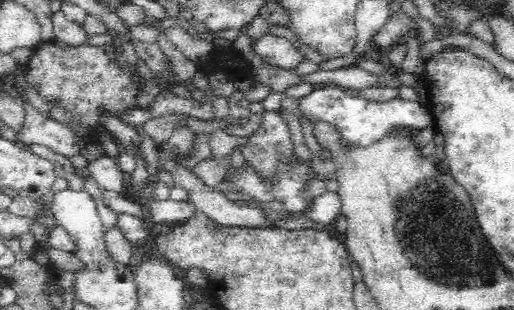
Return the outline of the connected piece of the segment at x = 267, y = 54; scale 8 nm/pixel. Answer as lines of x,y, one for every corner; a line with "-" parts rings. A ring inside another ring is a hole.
266,34
251,42
255,54
272,66
296,68
306,58
285,37

